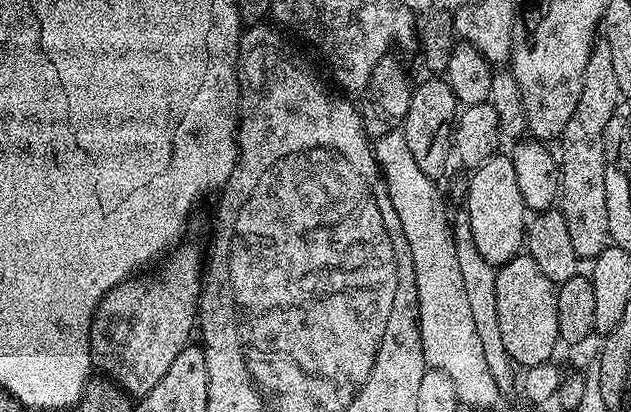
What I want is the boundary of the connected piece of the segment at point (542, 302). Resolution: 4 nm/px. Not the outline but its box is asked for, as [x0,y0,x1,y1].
[495,253,559,369]

